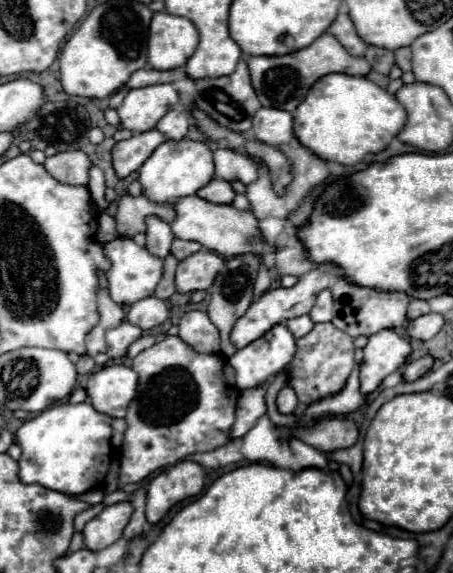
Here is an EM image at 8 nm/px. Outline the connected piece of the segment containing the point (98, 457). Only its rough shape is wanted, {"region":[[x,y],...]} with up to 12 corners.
{"region":[[54,404],[16,432],[20,482],[70,496],[110,468],[110,416]]}

